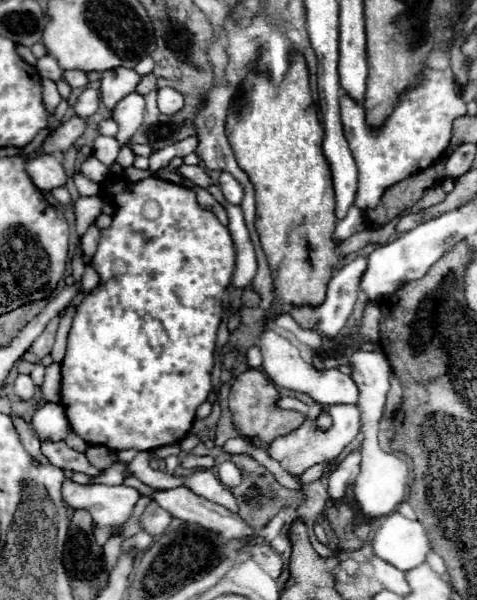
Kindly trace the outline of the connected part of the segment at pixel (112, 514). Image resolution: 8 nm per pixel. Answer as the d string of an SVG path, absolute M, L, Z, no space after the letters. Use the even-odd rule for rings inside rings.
M71 478L63 480L61 494L63 494L63 502L69 508L73 508L73 510L83 508L83 510L87 510L91 514L93 524L95 524L95 538L97 538L99 546L103 546L111 538L111 534L127 522L127 518L133 512L135 502L141 498L141 494L135 488L127 488L127 486L105 486L105 484L77 484Z

